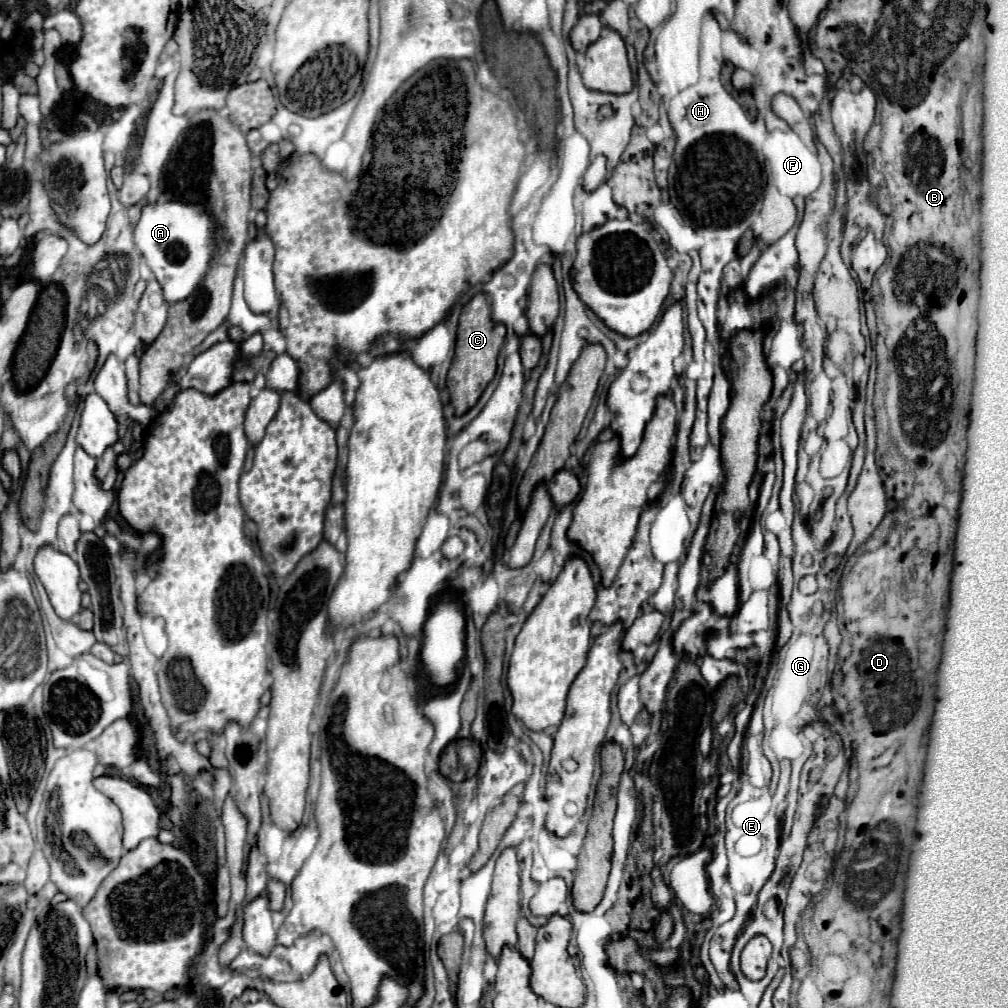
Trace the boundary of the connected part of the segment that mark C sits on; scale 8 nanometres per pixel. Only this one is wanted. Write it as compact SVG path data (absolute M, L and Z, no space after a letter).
M477 294L471 302L463 306L459 326L457 326L457 344L455 344L455 356L451 362L451 368L447 372L447 386L451 392L451 404L455 408L455 416L465 414L469 408L473 408L487 388L487 384L495 376L497 368L497 354L505 338L503 324L495 324L491 320L491 310L485 300L485 294Z

